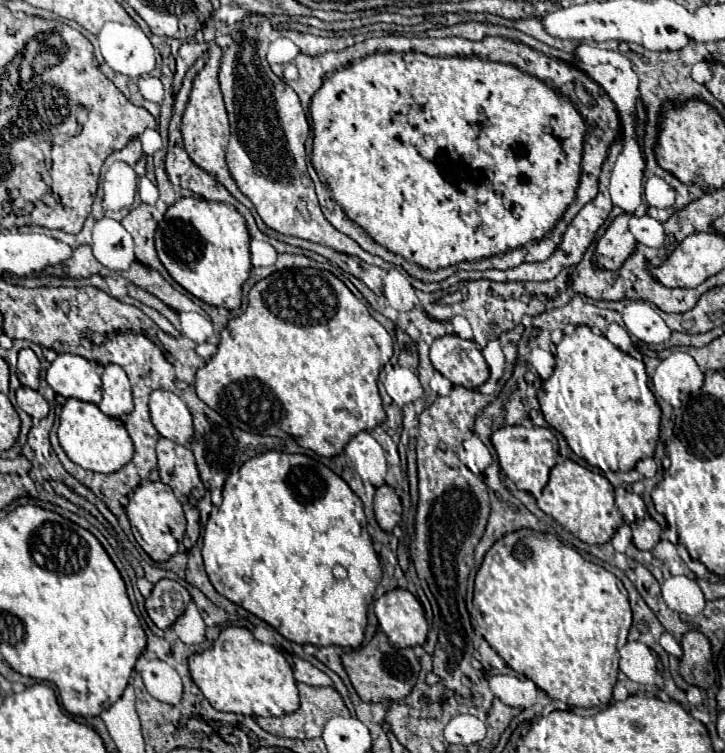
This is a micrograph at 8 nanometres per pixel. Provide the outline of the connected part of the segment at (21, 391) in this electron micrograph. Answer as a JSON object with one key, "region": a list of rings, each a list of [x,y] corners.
{"region":[[[18,387],[16,389],[16,401],[22,411],[26,411],[32,419],[40,421],[48,415],[48,401],[30,387]]]}

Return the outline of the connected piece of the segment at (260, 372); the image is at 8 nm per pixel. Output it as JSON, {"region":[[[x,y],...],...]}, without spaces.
{"region":[[[284,269],[278,273],[272,273],[270,277],[258,281],[250,293],[248,293],[248,309],[236,317],[230,319],[226,329],[220,333],[220,343],[218,343],[218,353],[206,361],[204,369],[198,369],[196,373],[196,393],[198,397],[216,413],[220,413],[224,419],[228,419],[232,425],[240,427],[242,431],[256,433],[256,435],[272,435],[274,429],[288,433],[292,437],[302,437],[302,445],[312,449],[316,455],[322,457],[334,457],[338,455],[346,443],[360,431],[370,431],[376,425],[380,425],[386,419],[386,413],[382,409],[382,399],[378,395],[378,373],[380,369],[390,361],[392,357],[392,337],[388,331],[368,313],[368,307],[354,297],[354,293],[330,271],[320,271],[320,269]]]}

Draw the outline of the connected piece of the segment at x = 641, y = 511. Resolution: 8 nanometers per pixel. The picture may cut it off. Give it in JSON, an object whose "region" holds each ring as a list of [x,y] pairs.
{"region":[[[624,487],[616,489],[616,507],[624,517],[624,523],[628,523],[628,525],[638,519],[644,519],[644,515],[646,515],[644,501],[636,493],[632,493]]]}

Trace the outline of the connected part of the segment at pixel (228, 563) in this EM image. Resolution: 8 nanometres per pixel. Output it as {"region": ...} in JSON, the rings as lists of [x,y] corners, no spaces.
{"region":[[[266,451],[258,457],[248,459],[238,473],[230,474],[225,481],[222,490],[223,501],[218,511],[210,515],[206,529],[204,529],[204,547],[202,547],[202,557],[206,565],[206,573],[210,583],[216,587],[220,595],[230,599],[236,605],[242,605],[246,611],[254,613],[262,621],[266,621],[270,627],[274,627],[284,639],[300,643],[300,645],[316,645],[316,647],[328,647],[328,645],[340,645],[340,647],[360,647],[366,631],[366,613],[368,605],[374,597],[376,585],[382,577],[380,561],[378,555],[372,547],[370,535],[366,530],[367,520],[364,517],[362,501],[354,491],[342,481],[334,471],[330,471],[326,465],[306,457],[306,455],[290,455],[290,453],[280,453],[280,451]]]}

